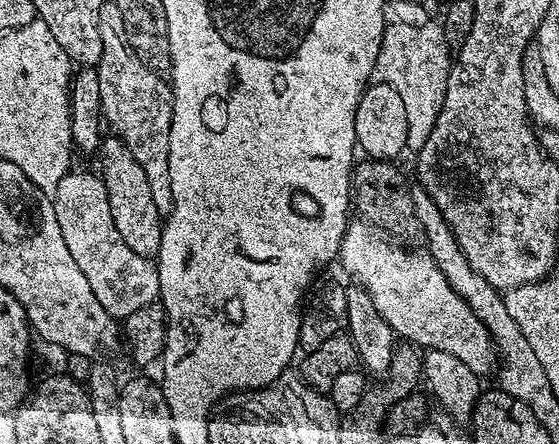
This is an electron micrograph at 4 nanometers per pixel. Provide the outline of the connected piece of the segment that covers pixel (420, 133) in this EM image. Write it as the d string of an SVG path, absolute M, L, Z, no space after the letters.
M397 19L397 33L388 33L385 29L379 39L373 77L399 91L404 110L407 111L405 148L409 151L419 150L427 141L427 135L431 135L431 127L435 127L435 119L441 110L451 50L442 38L442 33L435 33L435 23L431 23L431 33L405 33L405 19Z

